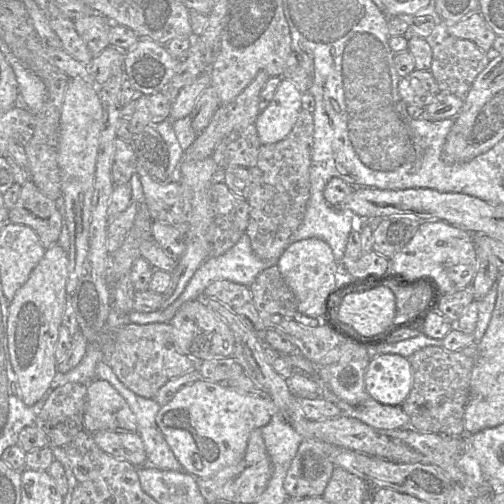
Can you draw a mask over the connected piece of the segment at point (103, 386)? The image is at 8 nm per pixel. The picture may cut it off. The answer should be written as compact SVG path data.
M93 379L88 383L83 417L84 430L90 434L98 431L137 432L137 419L126 400L107 381Z

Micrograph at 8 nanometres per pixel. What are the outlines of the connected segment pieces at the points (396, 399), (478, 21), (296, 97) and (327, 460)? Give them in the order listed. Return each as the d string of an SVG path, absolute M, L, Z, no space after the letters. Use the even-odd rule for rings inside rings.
M398 354L373 355L365 372L365 389L370 399L401 406L411 386L412 370L408 358Z
M480 12L471 13L458 22L446 22L446 32L450 36L474 42L485 53L492 49L497 36Z
M282 78L271 102L255 121L261 144L273 144L283 140L292 130L302 110L302 93L295 84Z
M304 438L283 481L287 498L323 496L335 468L331 462L334 447L336 446Z

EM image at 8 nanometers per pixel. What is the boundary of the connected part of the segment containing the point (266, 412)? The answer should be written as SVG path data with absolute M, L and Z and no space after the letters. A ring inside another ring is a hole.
M199 379L183 386L156 415L156 424L167 444L182 466L182 471L196 477L209 478L221 469L238 463L244 456L251 432L268 424L278 412L268 395L239 393L224 383Z

